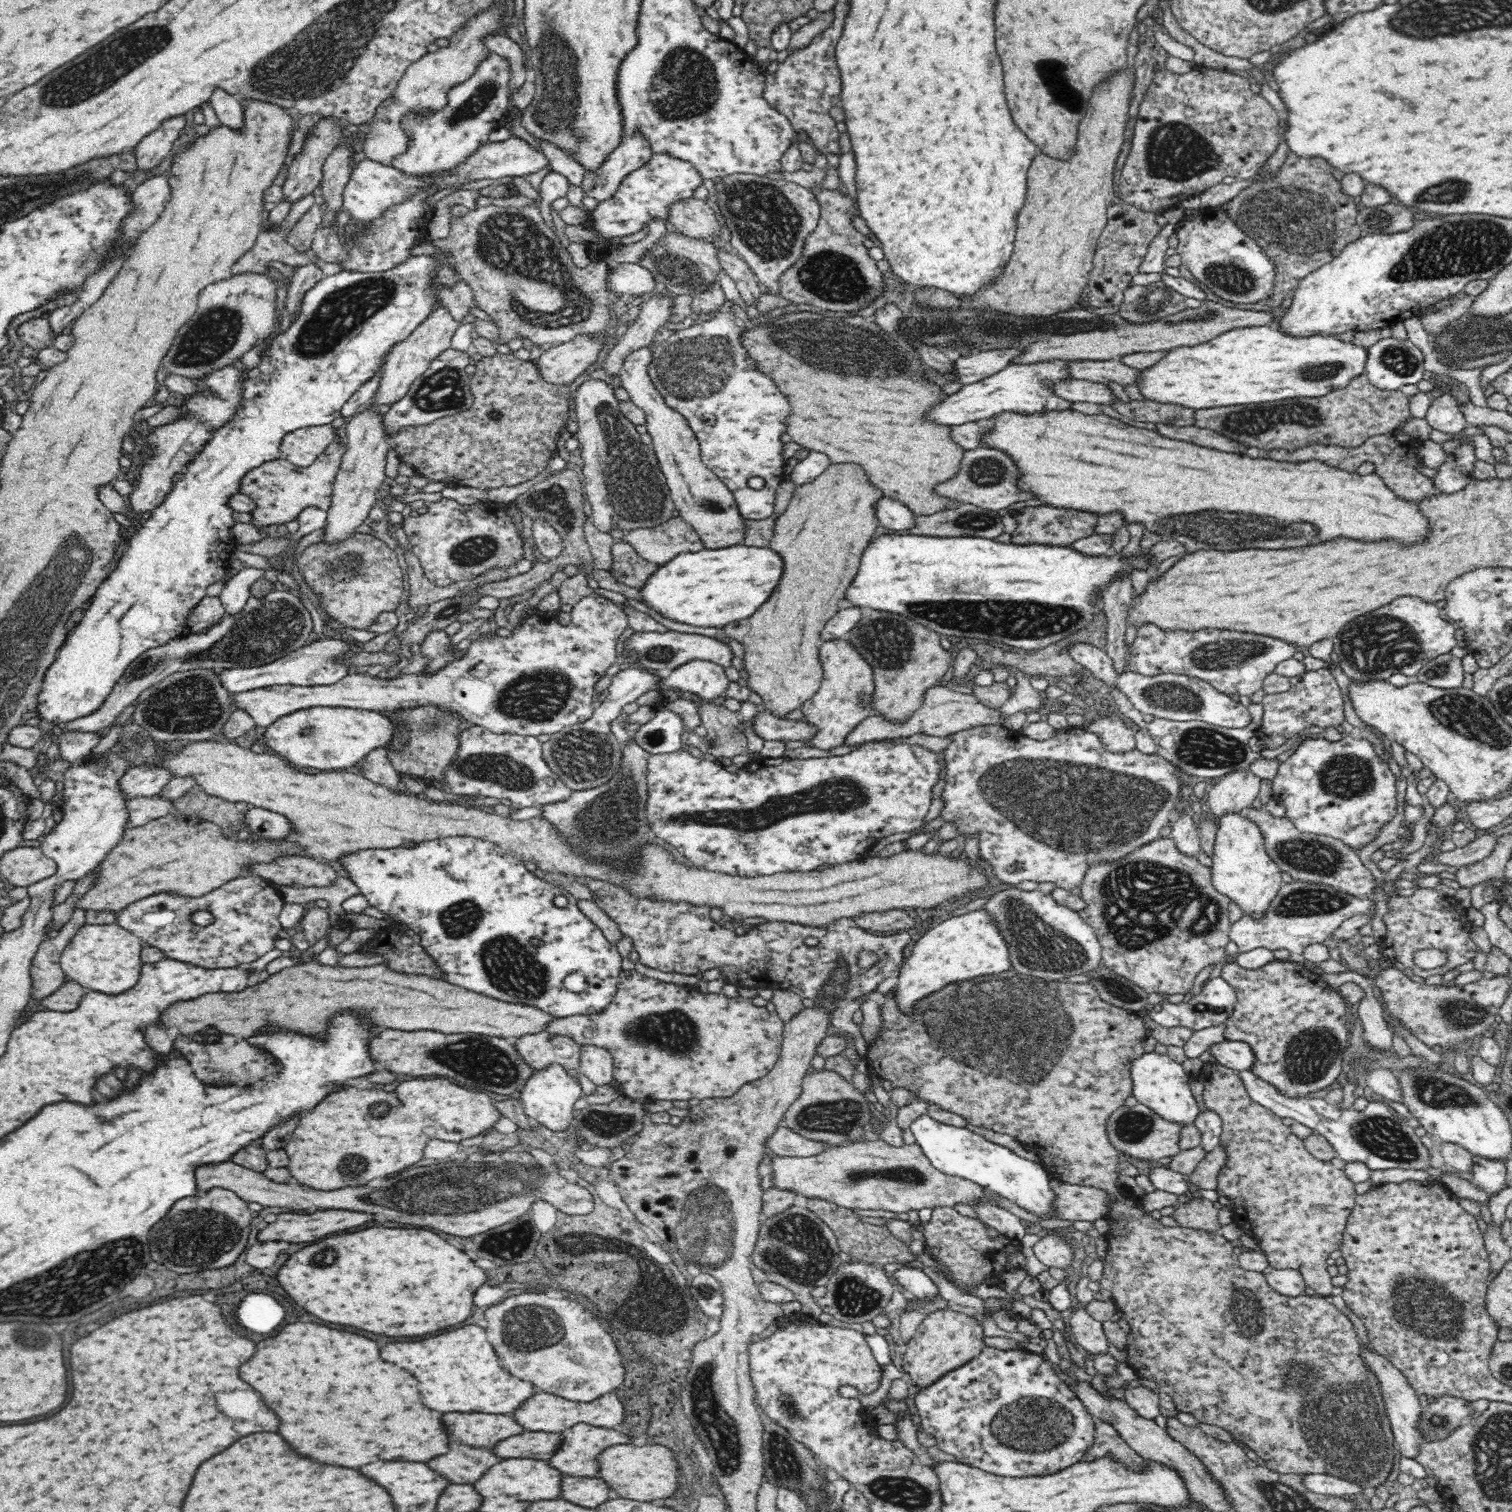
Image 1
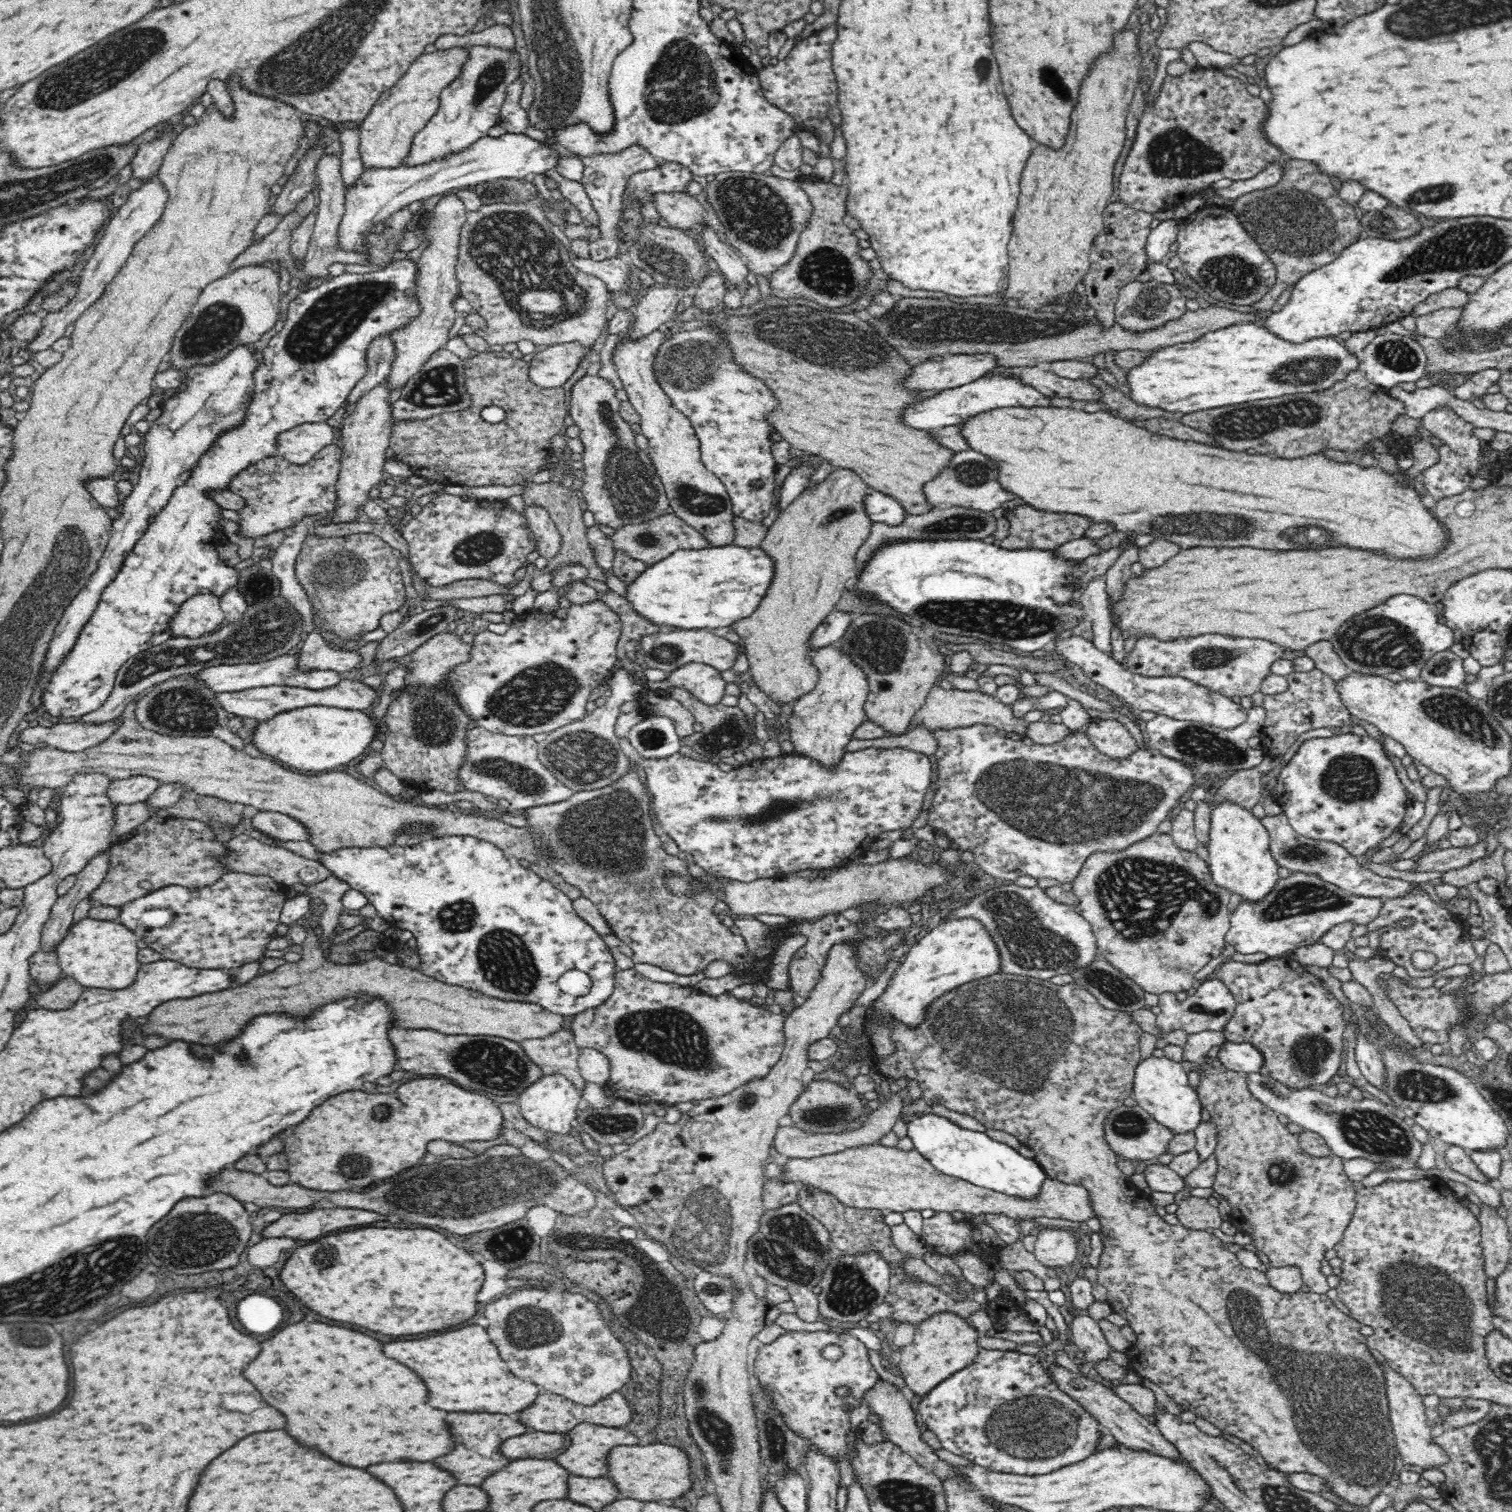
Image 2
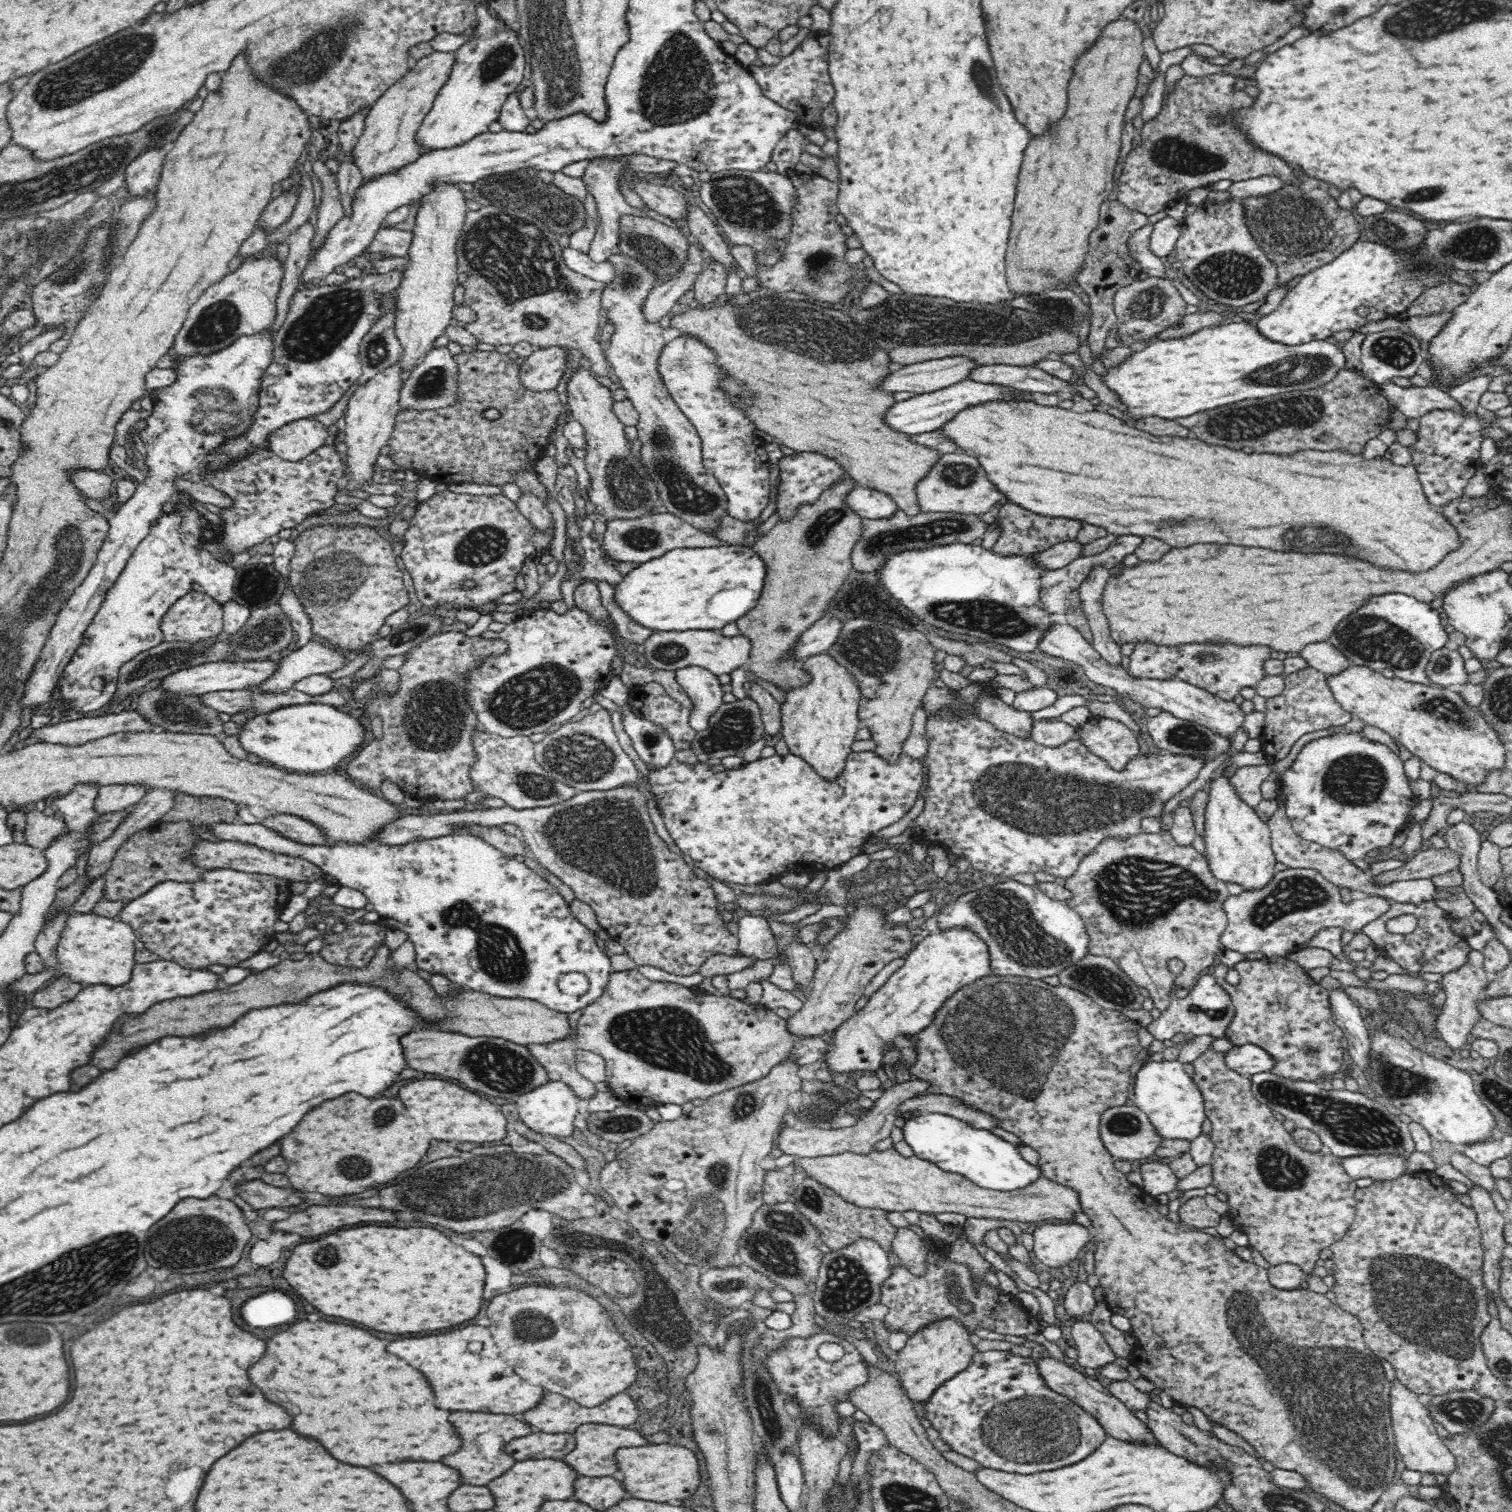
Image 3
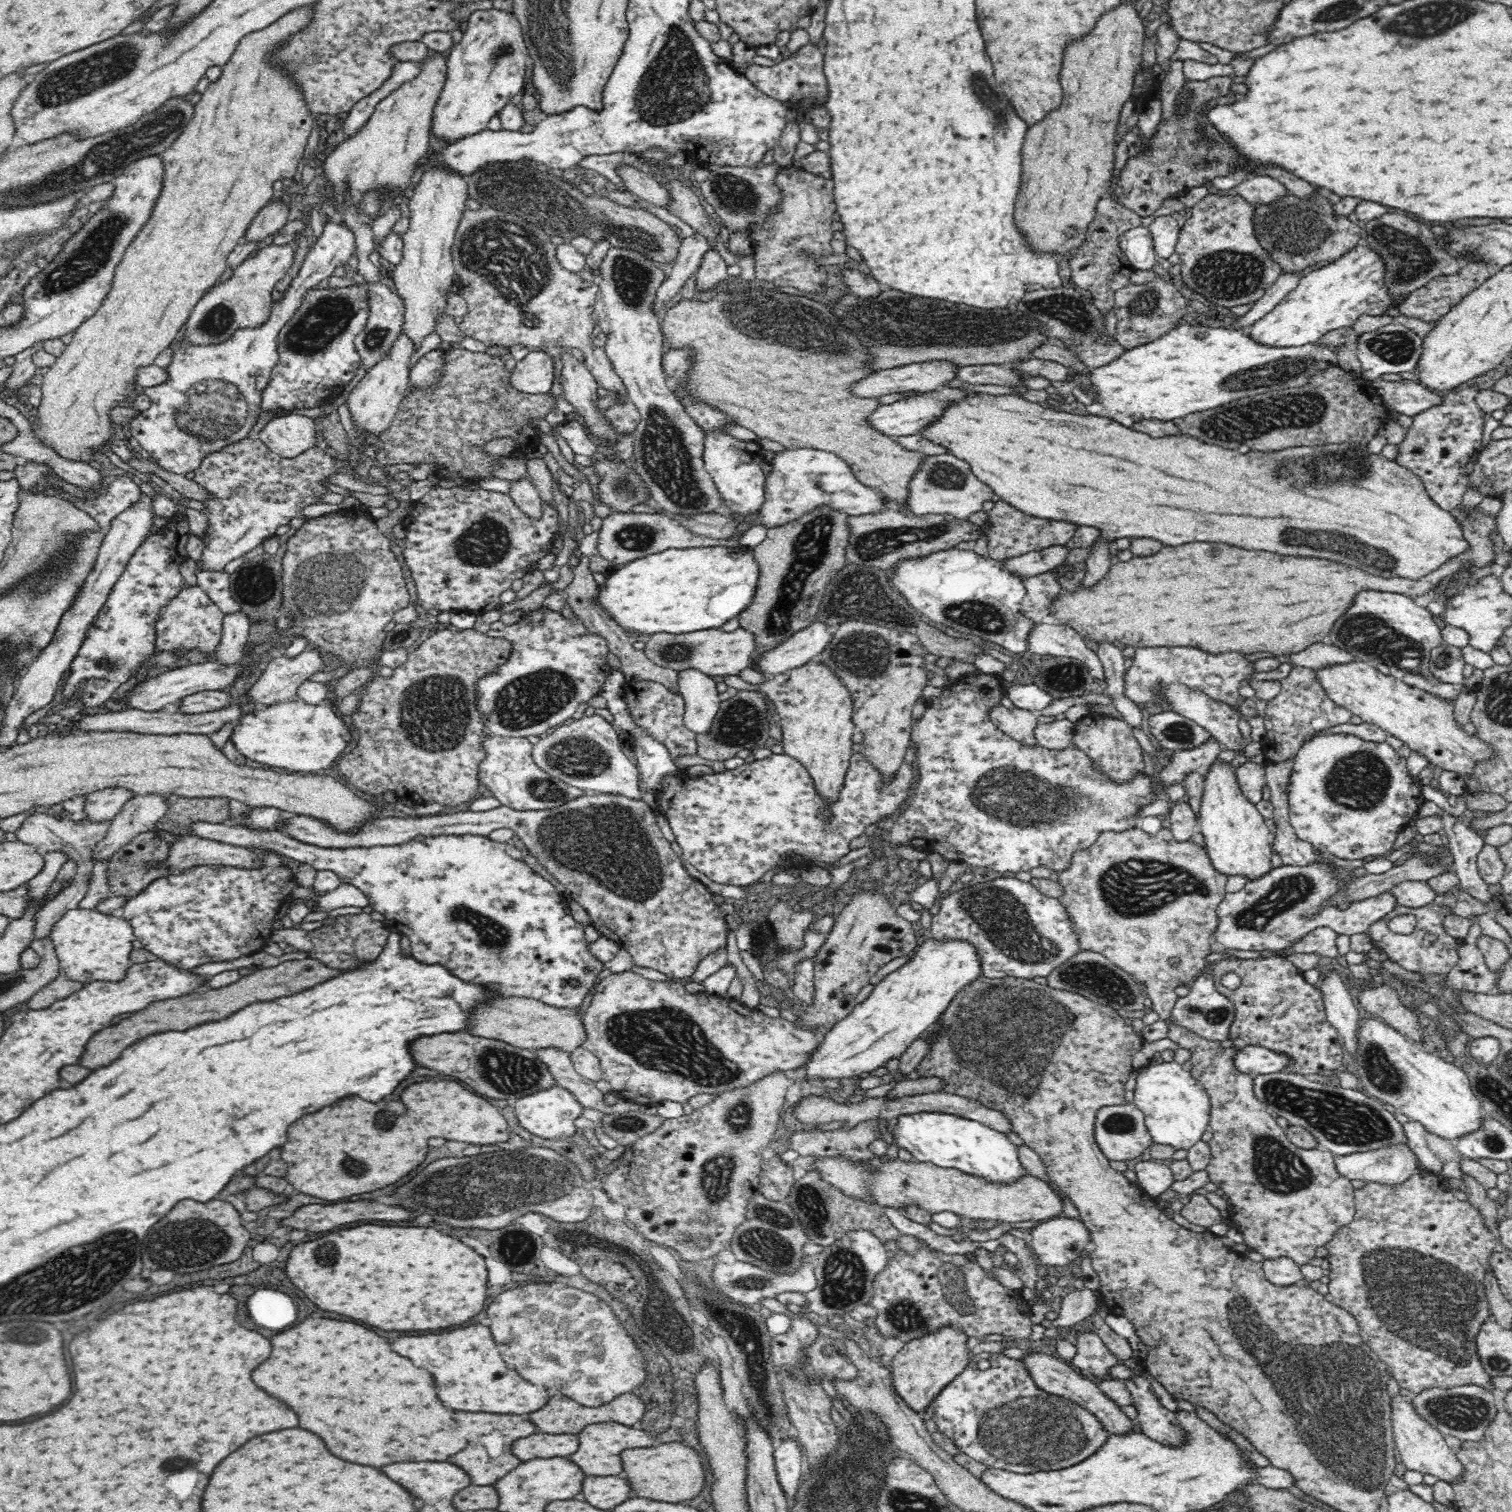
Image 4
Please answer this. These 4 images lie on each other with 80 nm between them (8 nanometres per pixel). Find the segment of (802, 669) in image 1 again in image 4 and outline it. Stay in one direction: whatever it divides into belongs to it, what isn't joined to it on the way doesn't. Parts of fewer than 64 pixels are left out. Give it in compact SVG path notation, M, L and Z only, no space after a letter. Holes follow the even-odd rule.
M816 509L791 523L767 529L766 540L753 548L754 560L758 563L756 592L750 606L737 616L739 626L749 630L755 636L757 647L753 656L774 648L776 644L780 644L793 633L816 621L816 614L822 607L826 584L847 562L844 554L848 546L846 518L848 518L846 513L834 511L834 509Z

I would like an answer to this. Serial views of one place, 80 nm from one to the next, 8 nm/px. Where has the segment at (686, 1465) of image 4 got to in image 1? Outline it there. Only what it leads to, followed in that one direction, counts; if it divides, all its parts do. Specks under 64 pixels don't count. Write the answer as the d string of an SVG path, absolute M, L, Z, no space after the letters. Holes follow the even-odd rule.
M617 1444L614 1448L602 1452L602 1456L598 1456L598 1462L600 1462L600 1478L606 1480L606 1484L618 1496L630 1500L652 1502L658 1498L670 1498L680 1482L679 1466L674 1452L658 1444L646 1446Z

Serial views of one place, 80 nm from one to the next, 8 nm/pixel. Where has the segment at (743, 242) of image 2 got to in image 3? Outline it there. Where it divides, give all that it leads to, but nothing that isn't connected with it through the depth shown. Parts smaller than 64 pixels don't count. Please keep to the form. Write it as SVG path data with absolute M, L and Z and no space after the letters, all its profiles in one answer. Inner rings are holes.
M761 169L756 172L747 170L722 170L714 172L710 180L702 182L700 190L696 195L702 204L713 212L717 218L718 228L722 231L727 243L734 245L750 246L756 252L756 261L764 265L774 265L779 260L779 254L771 250L769 239L784 239L791 233L792 221L790 221L790 212L796 202L796 189L792 181L778 171L769 171Z

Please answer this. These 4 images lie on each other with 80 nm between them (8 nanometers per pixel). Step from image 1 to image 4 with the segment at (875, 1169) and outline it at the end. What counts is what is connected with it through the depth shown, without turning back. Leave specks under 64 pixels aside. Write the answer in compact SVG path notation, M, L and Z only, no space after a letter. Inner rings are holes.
M826 1157L817 1162L816 1168L821 1172L821 1178L832 1186L840 1189L852 1199L864 1199L864 1201L872 1199L874 1203L880 1207L899 1206L904 1208L914 1205L924 1211L932 1214L937 1212L953 1212L959 1216L964 1216L974 1221L998 1221L1001 1223L1020 1223L1026 1221L1048 1221L1049 1219L1062 1216L1063 1205L1059 1192L1055 1192L1048 1183L1028 1174L1020 1176L1018 1180L1006 1184L1005 1182L990 1182L981 1176L966 1174L956 1168L942 1168L932 1164L931 1162L910 1161L904 1162L897 1159L895 1161L879 1161L880 1157L874 1157L870 1160L879 1167L877 1174L871 1174L862 1166L862 1164L854 1164L850 1160L842 1160L842 1158Z

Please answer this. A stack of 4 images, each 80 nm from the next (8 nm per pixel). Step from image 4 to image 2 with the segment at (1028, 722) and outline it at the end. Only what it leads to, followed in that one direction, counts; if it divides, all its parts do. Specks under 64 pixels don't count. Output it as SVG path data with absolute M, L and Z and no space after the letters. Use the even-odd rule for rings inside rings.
M933 686L925 703L915 714L910 730L917 725L924 725L926 729L936 731L978 724L991 725L1000 731L1012 732L1021 736L1026 736L1030 728L1024 717L1016 717L1011 705L1002 703L994 695L987 695L980 690L963 691Z

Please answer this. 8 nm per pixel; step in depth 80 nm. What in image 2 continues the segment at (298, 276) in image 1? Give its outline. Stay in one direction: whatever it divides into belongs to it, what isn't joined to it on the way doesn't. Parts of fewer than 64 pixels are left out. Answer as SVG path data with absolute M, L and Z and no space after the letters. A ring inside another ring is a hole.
M327 155L316 162L316 176L319 181L319 189L316 192L318 200L318 214L316 214L314 233L304 264L304 272L315 278L315 283L327 279L330 275L328 268L334 263L358 264L367 266L372 262L372 257L364 252L348 252L339 248L337 233L341 218L345 213L345 193L342 187L342 175L340 175L340 160Z

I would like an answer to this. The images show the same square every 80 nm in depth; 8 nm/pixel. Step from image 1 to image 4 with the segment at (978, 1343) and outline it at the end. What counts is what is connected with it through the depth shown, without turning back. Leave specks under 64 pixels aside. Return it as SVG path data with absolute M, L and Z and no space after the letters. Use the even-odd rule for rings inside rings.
M942 1328L934 1334L906 1343L888 1365L896 1395L900 1396L912 1411L924 1414L935 1396L969 1365L971 1344L961 1330L956 1328Z

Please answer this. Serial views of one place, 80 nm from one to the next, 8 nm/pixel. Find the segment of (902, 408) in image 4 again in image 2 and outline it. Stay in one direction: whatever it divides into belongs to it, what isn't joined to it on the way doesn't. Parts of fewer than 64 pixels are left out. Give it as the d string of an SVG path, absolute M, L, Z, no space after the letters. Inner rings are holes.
M1002 375L980 377L972 380L972 382L940 390L933 396L918 398L918 400L920 402L912 404L910 408L906 408L906 412L902 412L900 421L910 428L924 431L932 431L945 426L956 426L964 418L986 412L986 410L992 410L992 408L1004 408L1006 406L1027 406L1032 408L1032 406L1049 406L1048 404L1050 404L1049 397L1035 391L1032 387L1020 383L1020 379Z

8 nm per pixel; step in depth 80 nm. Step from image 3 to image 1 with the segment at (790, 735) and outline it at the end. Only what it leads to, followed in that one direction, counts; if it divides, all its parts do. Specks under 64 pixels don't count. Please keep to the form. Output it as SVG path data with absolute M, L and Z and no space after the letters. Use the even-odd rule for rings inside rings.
M842 639L824 641L818 650L818 659L823 678L814 696L799 709L804 715L800 720L815 727L815 736L802 743L807 748L830 751L846 744L850 732L866 718L877 714L870 706L874 694L872 667L858 655L858 651L850 643Z

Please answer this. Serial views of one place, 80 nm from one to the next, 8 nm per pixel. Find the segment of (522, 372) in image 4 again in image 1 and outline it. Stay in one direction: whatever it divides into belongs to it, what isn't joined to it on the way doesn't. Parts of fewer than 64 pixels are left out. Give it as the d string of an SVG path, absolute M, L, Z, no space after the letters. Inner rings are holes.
M575 336L570 342L553 345L534 363L539 376L546 383L569 385L590 364L598 361L598 352L604 346L604 337Z

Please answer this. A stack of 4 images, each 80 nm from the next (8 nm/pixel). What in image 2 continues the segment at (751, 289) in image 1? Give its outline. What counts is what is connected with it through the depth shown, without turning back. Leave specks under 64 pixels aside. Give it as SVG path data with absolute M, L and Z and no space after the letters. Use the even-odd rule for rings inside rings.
M706 222L700 224L700 227L699 235L704 241L707 254L718 263L718 269L724 274L724 277L728 281L736 283L740 291L744 293L748 286L748 280L744 277L751 273L744 258L730 245L722 242L718 234Z

